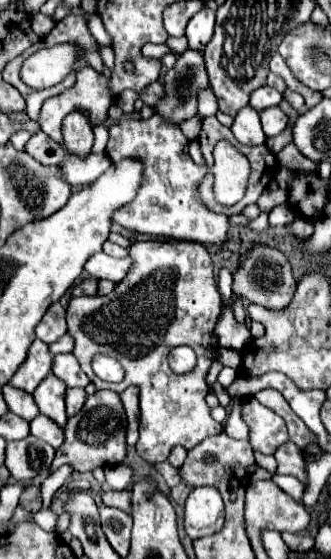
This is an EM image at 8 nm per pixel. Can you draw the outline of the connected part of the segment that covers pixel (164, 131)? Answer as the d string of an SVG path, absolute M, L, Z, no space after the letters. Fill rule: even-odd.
M152 115L150 119L124 119L116 121L108 127L110 139L106 145L106 153L112 161L120 161L124 157L136 157L146 163L144 183L138 189L136 199L114 213L114 223L124 229L156 235L156 237L172 237L180 241L198 241L206 245L224 245L228 241L228 217L216 215L202 207L196 199L196 185L206 175L204 165L196 165L188 155L188 139L180 131L180 127L162 121L162 117Z

